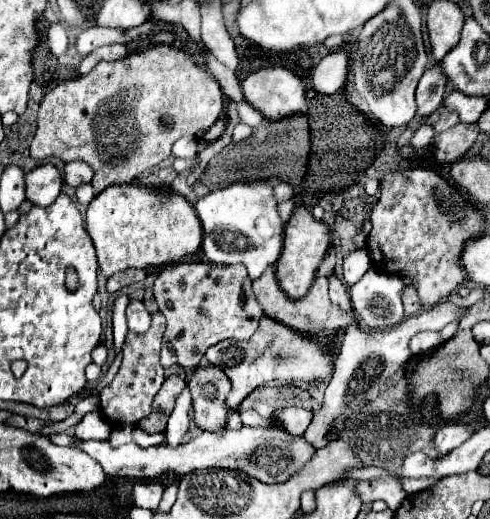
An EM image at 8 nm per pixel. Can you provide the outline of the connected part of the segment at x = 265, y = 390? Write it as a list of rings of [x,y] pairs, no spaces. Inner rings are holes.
[[[261,386],[255,388],[241,404],[239,404],[239,412],[245,412],[249,408],[257,410],[261,416],[269,416],[273,410],[277,408],[285,408],[285,406],[295,406],[291,404],[291,398],[297,398],[297,392],[289,390],[287,386],[279,386],[279,388],[271,388],[271,386]]]

